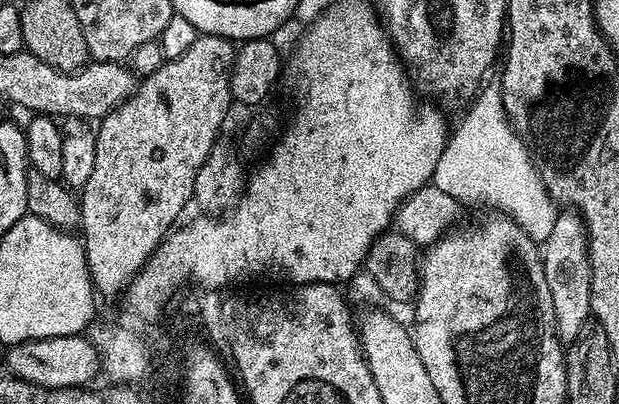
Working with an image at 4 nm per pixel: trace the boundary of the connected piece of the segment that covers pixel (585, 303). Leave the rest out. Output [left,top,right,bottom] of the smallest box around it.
[542,211,592,345]

